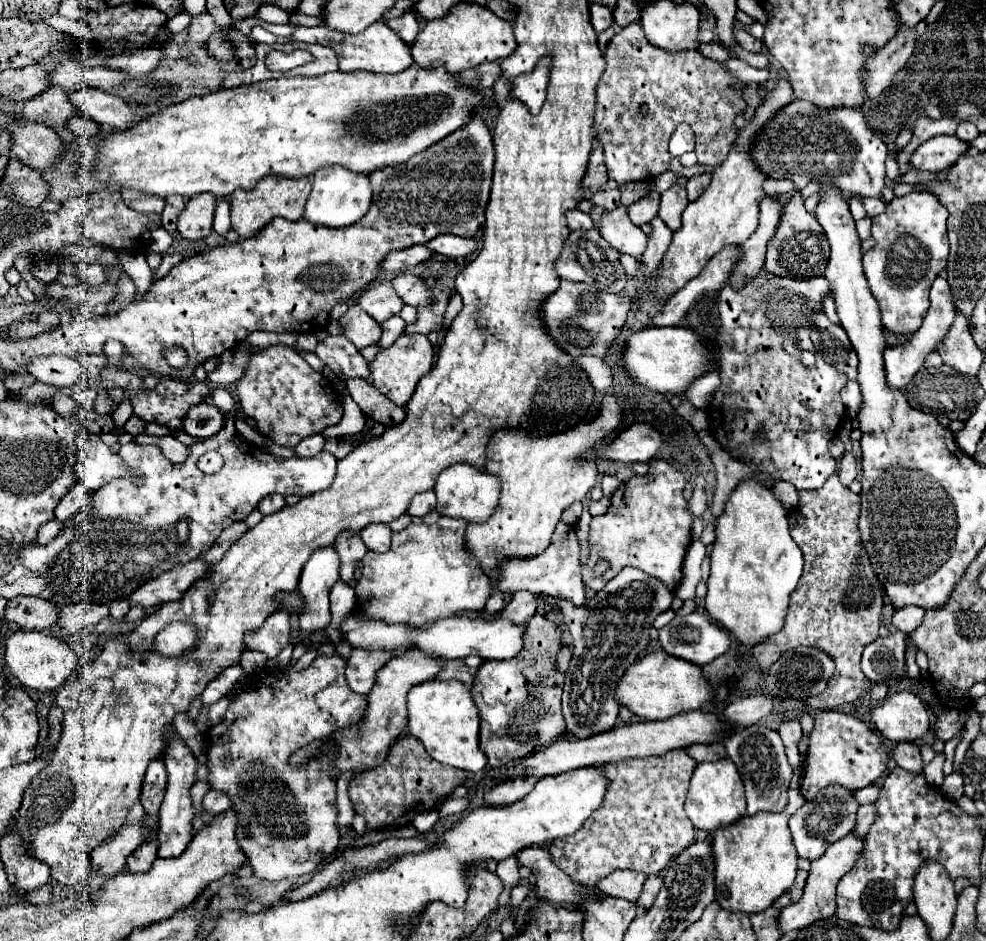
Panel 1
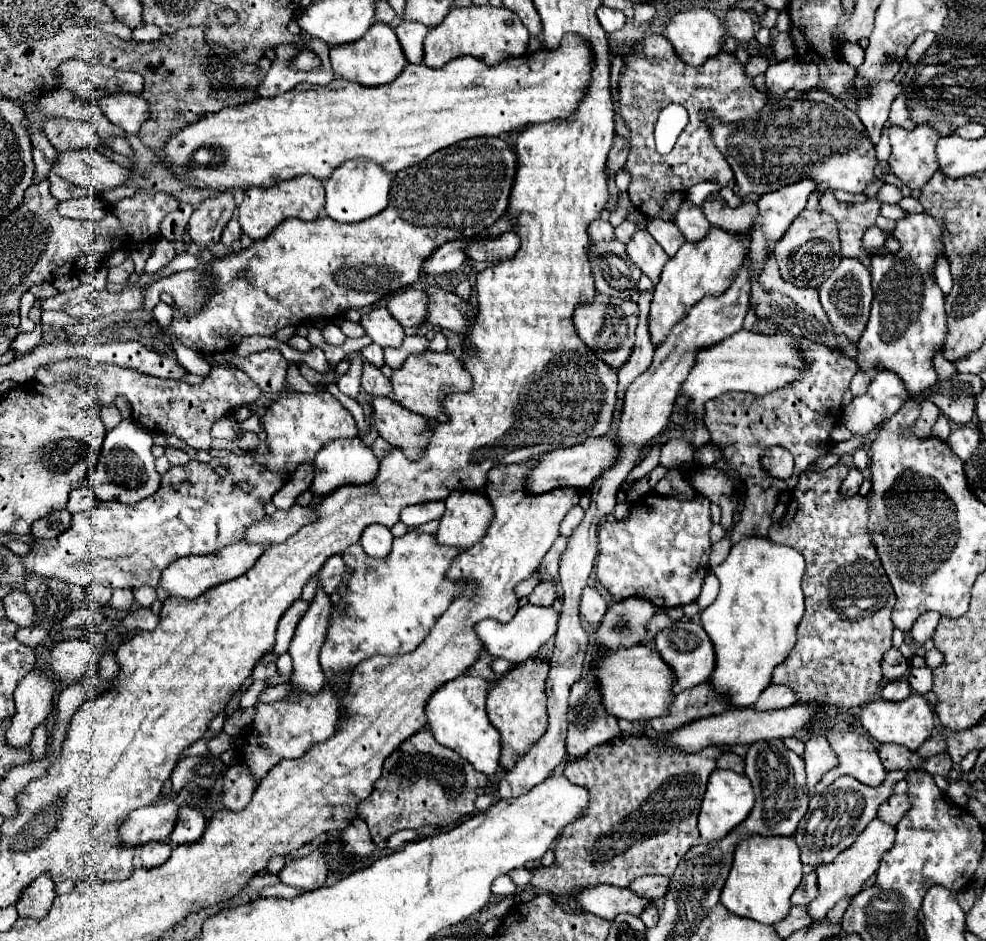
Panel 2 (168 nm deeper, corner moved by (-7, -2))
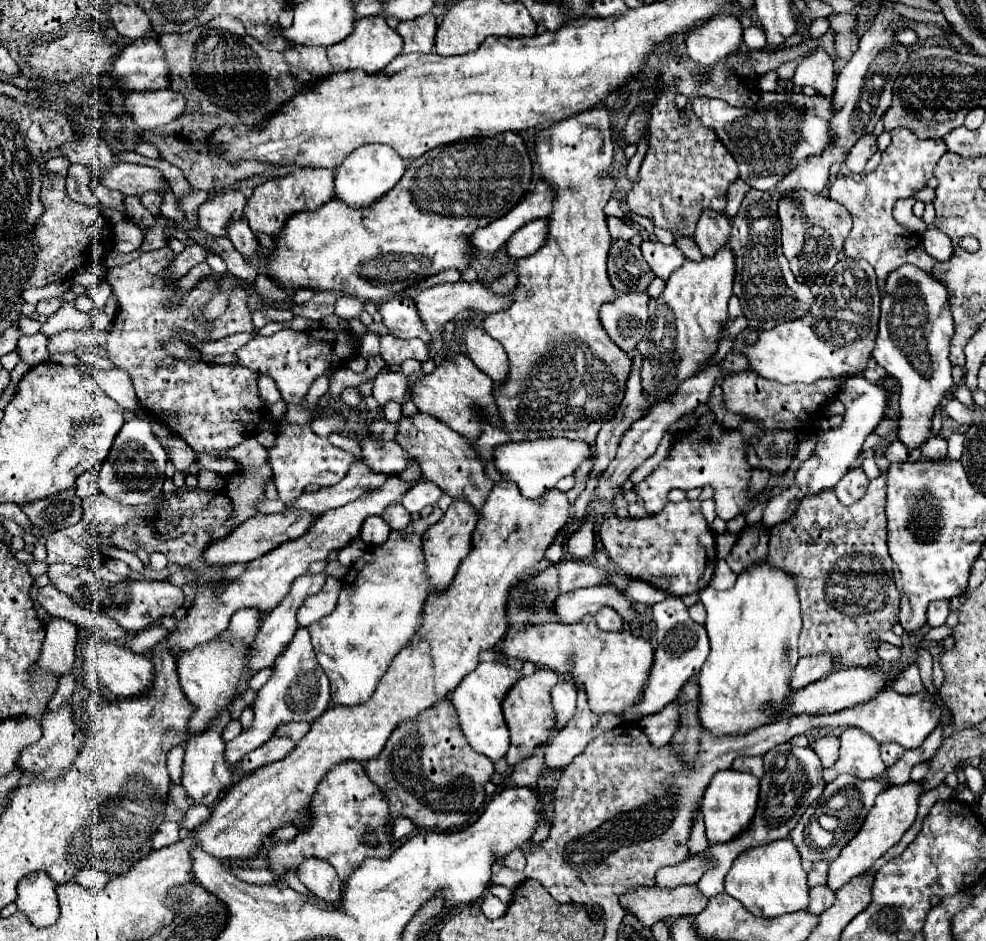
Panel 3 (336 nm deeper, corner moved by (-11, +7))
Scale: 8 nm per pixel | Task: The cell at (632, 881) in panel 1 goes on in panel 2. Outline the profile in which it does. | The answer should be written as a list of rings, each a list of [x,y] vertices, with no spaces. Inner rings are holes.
[[[645,875],[645,877],[637,877],[629,889],[639,895],[639,897],[645,897],[645,899],[659,899],[667,893],[667,885],[669,885],[669,879],[667,877],[659,877],[659,875]]]

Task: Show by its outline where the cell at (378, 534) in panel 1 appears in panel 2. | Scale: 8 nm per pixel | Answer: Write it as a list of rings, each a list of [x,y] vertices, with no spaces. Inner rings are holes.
[[[369,525],[361,535],[361,545],[369,557],[375,557],[375,559],[383,557],[385,559],[387,553],[391,553],[393,535],[391,535],[389,527]]]

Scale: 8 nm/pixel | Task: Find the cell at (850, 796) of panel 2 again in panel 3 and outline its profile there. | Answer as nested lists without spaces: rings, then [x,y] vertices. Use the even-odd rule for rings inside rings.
[[[847,774],[837,776],[833,782],[829,782],[823,790],[823,796],[821,796],[825,800],[821,804],[813,804],[811,808],[807,808],[807,812],[801,816],[799,824],[789,834],[799,856],[803,860],[811,860],[811,862],[835,860],[839,856],[839,852],[843,850],[843,846],[857,834],[867,812],[873,808],[877,794],[881,794],[883,790],[887,790],[887,782],[883,782],[883,780],[859,780],[859,778],[847,776]],[[859,800],[861,800],[861,806],[859,806]],[[839,820],[841,820],[841,838],[837,838],[835,846],[831,846],[833,830],[827,830],[825,826],[831,824],[831,828],[835,828]]]

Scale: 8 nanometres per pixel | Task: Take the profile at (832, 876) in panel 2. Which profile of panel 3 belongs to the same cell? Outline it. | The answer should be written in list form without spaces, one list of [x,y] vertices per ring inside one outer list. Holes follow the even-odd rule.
[[[907,782],[905,786],[891,786],[891,788],[887,788],[887,792],[881,792],[877,796],[875,806],[867,814],[867,820],[863,822],[861,830],[843,848],[839,858],[829,864],[829,882],[827,882],[829,888],[839,890],[853,876],[859,876],[859,874],[867,872],[875,864],[877,858],[881,858],[891,846],[895,846],[901,840],[901,836],[909,830],[909,826],[917,818],[917,806],[919,806],[921,794],[923,794],[923,784],[921,782]]]

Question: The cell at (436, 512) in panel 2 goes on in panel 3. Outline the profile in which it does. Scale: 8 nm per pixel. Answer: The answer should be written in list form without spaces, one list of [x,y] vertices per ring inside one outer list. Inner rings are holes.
[[[419,480],[407,490],[401,504],[407,508],[407,512],[415,514],[415,512],[421,512],[425,506],[435,506],[441,496],[443,496],[443,492],[437,484],[433,484],[429,480]]]

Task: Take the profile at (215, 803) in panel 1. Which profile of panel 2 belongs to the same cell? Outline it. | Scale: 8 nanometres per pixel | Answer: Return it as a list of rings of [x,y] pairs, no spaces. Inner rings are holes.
[[[231,765],[223,775],[221,803],[227,811],[241,811],[251,801],[255,789],[257,785],[251,781],[251,773],[241,765]]]

